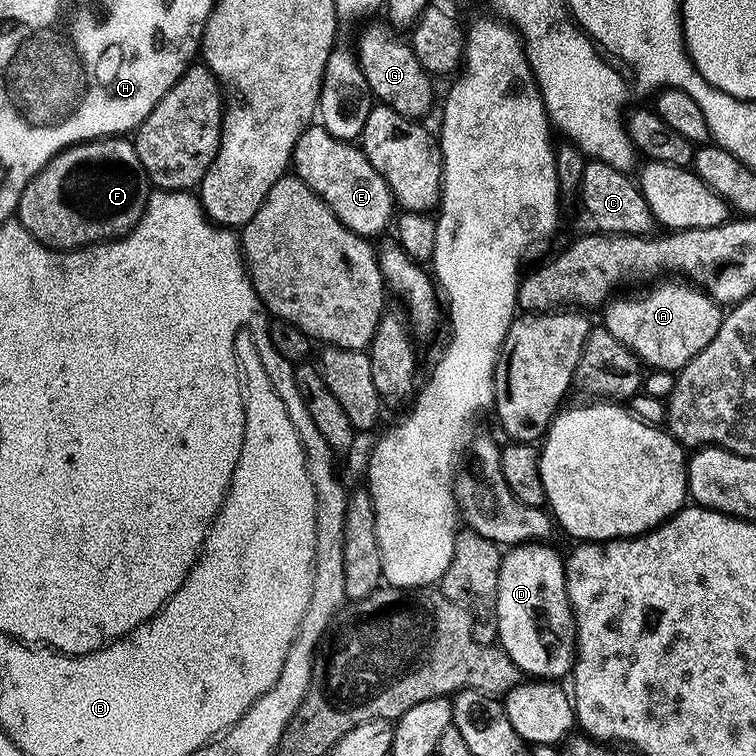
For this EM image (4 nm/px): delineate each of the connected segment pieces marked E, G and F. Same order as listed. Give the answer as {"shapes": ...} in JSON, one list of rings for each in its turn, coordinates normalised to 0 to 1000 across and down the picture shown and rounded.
{"shapes":[[[[409,167],[389,193],[384,222],[464,307],[493,315],[520,295],[521,266],[513,242],[470,189],[442,183],[430,169]]],[[[492,32],[476,48],[468,73],[487,110],[488,123],[501,136],[526,146],[526,151],[554,160],[571,143],[571,111],[567,97],[553,82],[544,57],[528,53],[517,36]]],[[[144,180],[131,185],[110,185],[107,190],[95,190],[79,200],[32,247],[19,286],[61,328],[115,328],[119,323],[159,316],[185,292],[193,269],[190,249],[193,250],[193,243],[173,184]]]]}

